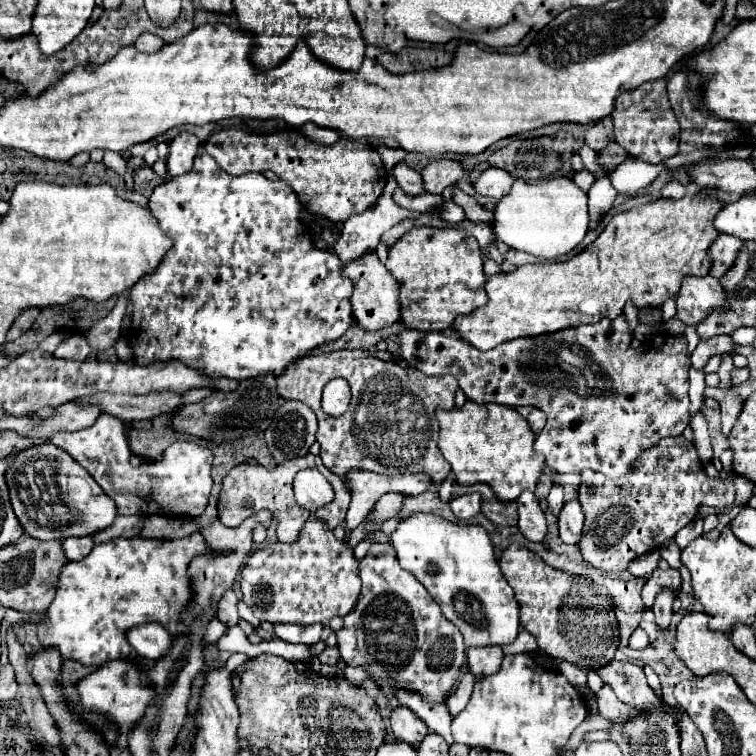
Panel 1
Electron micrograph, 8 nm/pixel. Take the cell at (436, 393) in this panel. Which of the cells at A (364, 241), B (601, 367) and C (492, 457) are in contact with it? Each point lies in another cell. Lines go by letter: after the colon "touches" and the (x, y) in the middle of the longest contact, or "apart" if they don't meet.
A: apart
B: touches (436, 375)
C: touches (439, 435)

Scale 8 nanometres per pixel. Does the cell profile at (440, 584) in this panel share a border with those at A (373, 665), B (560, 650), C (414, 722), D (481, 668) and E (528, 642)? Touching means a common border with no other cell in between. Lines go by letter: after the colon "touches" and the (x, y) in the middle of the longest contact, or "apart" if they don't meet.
A: touches (429, 594)
B: touches (512, 590)
C: apart
D: touches (483, 647)
E: touches (514, 639)

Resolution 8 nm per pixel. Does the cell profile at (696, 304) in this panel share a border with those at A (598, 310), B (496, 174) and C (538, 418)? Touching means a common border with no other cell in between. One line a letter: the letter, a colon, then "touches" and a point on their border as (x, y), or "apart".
A: touches (685, 277)
B: apart
C: apart

